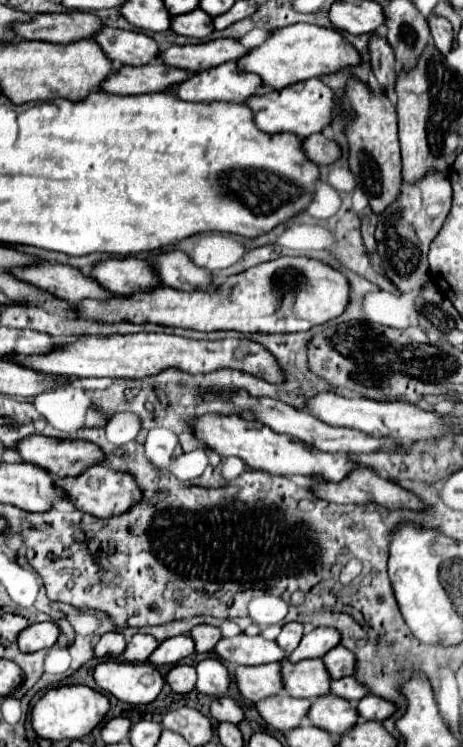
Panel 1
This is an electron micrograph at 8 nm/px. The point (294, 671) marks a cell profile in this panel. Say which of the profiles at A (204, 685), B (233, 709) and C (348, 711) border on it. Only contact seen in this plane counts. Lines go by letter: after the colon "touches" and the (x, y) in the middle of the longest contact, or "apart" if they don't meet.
A: apart
B: apart
C: touches (321, 696)

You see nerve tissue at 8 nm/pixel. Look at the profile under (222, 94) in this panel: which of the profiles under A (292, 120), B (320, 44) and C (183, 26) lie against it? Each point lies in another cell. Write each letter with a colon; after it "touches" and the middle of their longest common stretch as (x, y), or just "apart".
A: touches (255, 95)
B: touches (252, 72)
C: apart

